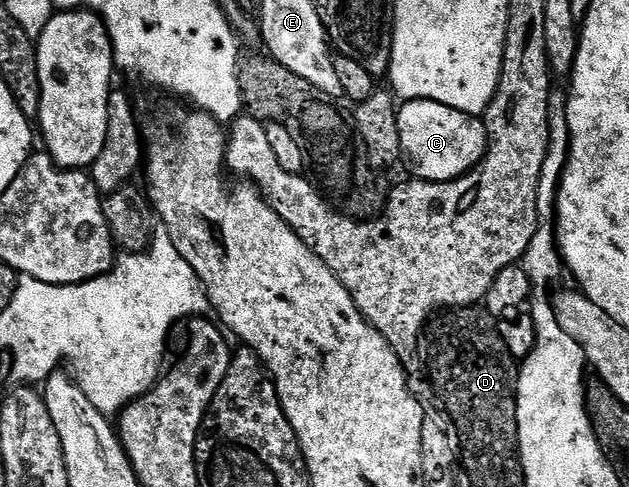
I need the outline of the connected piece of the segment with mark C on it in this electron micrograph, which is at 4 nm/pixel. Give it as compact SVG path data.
M433 100L404 101L398 107L397 127L402 157L420 182L452 182L472 170L487 151L482 117L457 112L457 108Z

